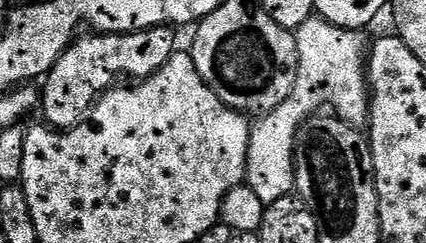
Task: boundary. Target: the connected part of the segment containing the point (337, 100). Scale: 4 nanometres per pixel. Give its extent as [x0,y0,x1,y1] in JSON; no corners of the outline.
[245,16,369,204]

